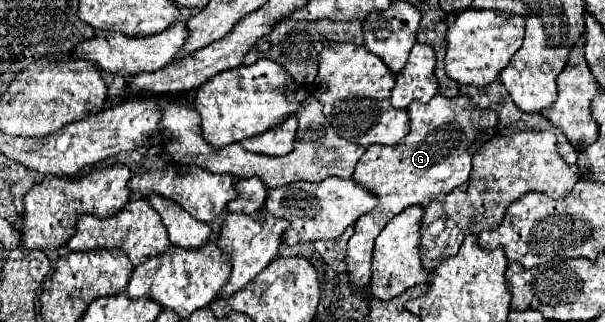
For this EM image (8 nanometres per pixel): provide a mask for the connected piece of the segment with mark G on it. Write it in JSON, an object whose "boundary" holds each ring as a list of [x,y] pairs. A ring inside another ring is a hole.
{"boundary":[[[437,93],[429,103],[413,101],[409,107],[411,131],[397,145],[369,145],[359,159],[353,179],[379,197],[377,207],[359,217],[355,223],[355,235],[347,245],[347,271],[351,287],[367,287],[371,279],[371,261],[375,239],[381,229],[399,215],[403,209],[421,205],[425,207],[433,199],[443,199],[455,187],[463,185],[471,173],[471,159],[475,151],[497,131],[497,113],[477,107],[471,97],[445,97]]]}

